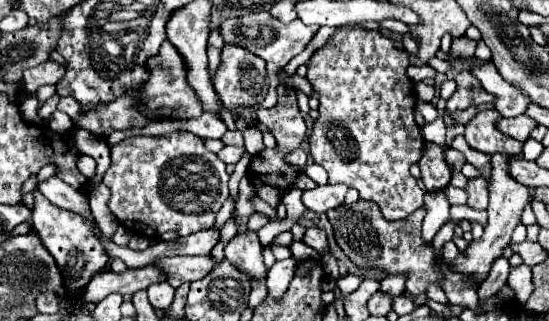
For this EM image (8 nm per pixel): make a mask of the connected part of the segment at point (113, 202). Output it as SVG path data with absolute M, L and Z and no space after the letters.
M172 132L156 138L134 136L112 146L112 164L106 170L102 182L112 190L108 206L116 220L132 234L158 238L168 230L174 230L180 236L188 236L214 226L216 212L228 198L228 178L226 164L214 152L206 150L202 138L190 132Z

